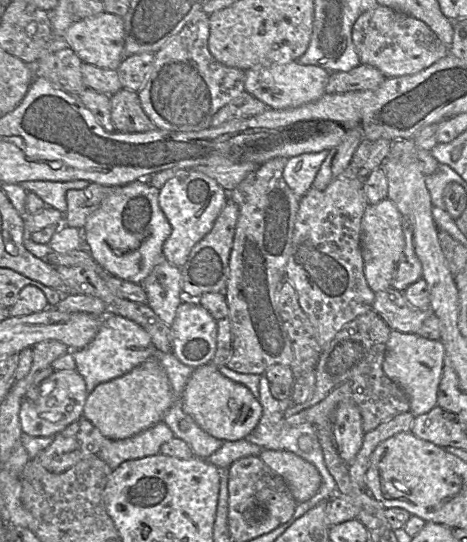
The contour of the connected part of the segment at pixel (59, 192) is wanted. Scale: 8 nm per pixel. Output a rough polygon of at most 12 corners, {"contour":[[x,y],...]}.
{"contour":[[26,181],[19,185],[64,216],[66,194],[90,183]]}

